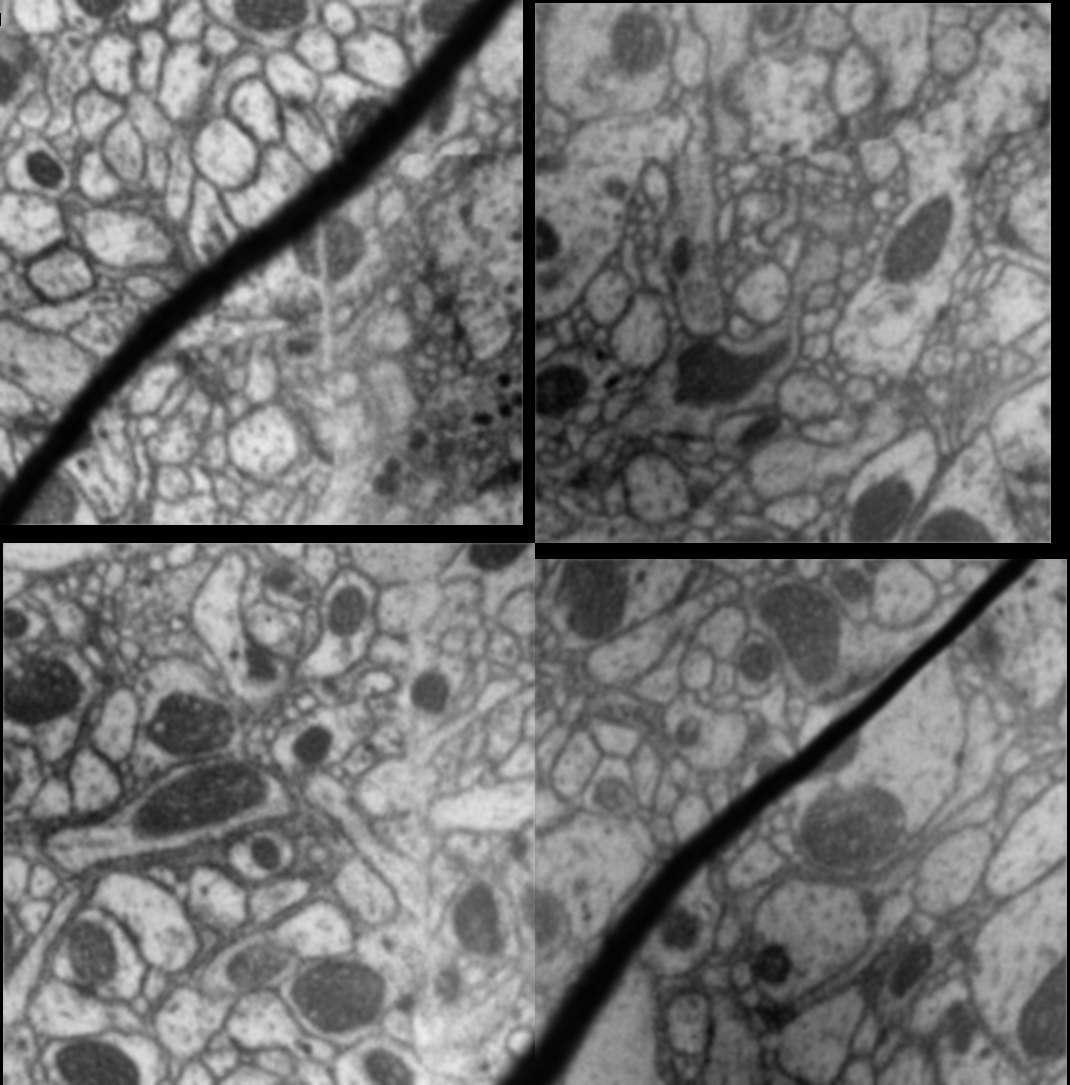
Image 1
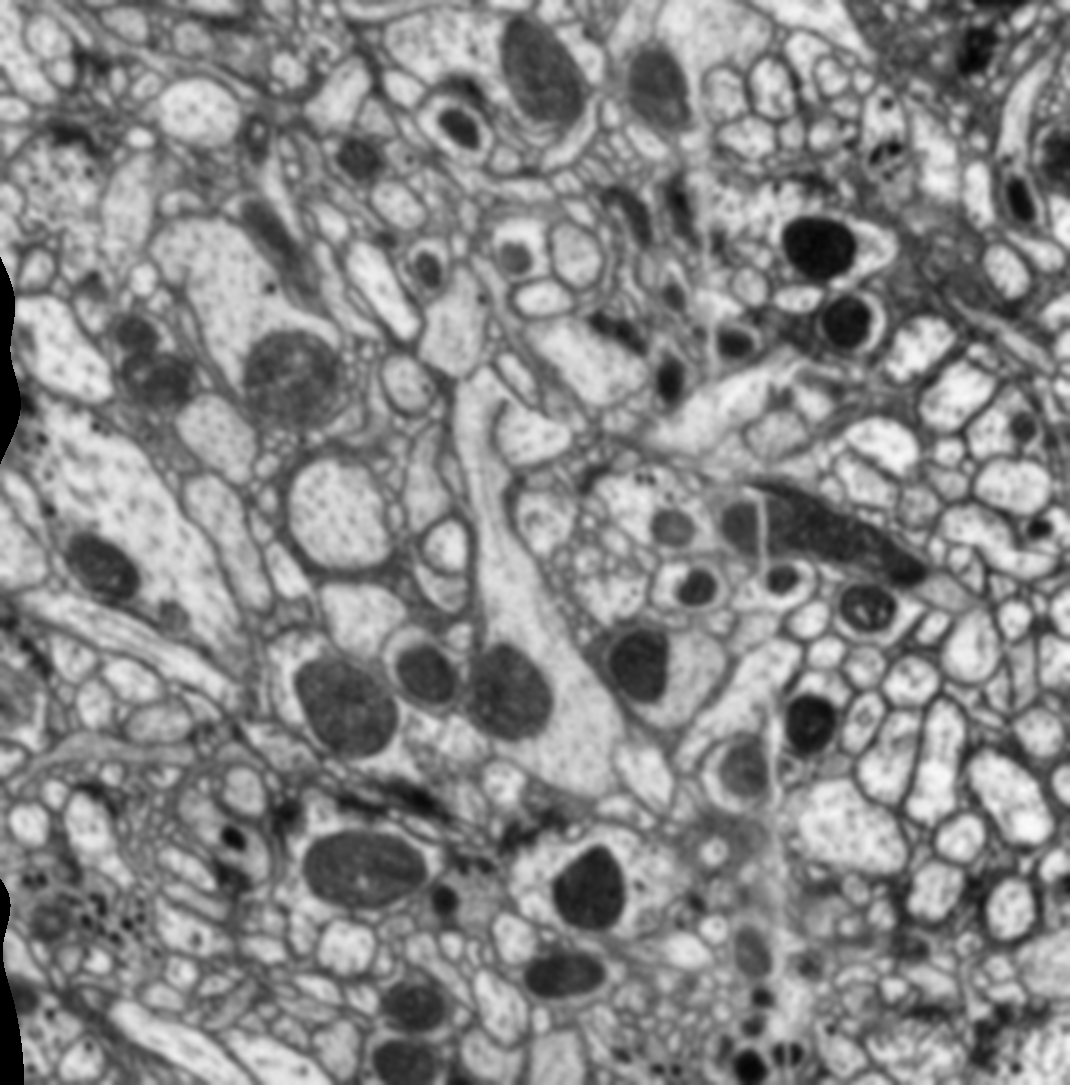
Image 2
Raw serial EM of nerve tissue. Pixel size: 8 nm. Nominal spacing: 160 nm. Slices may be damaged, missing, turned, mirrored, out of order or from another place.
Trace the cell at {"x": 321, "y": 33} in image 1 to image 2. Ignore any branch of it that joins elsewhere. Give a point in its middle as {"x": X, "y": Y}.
{"x": 828, "y": 653}

